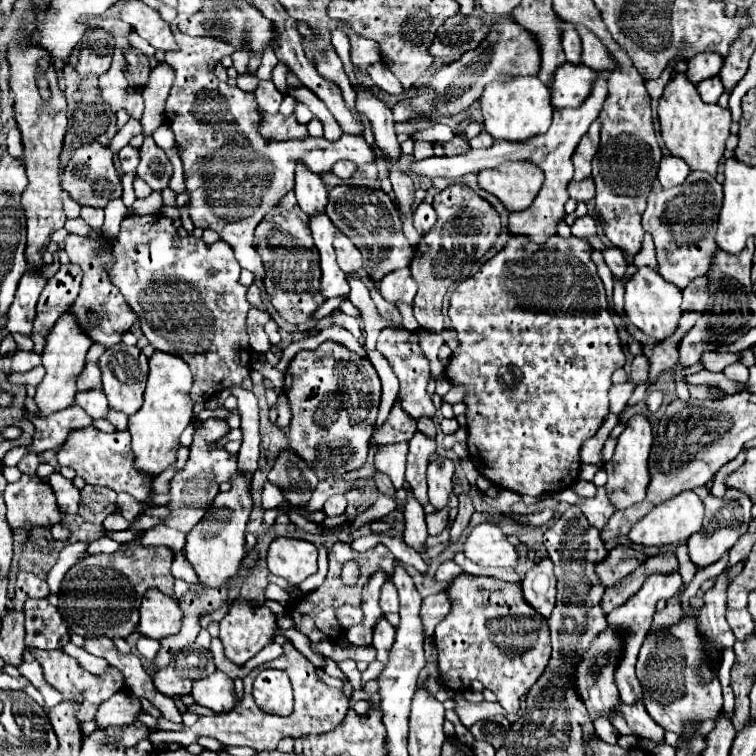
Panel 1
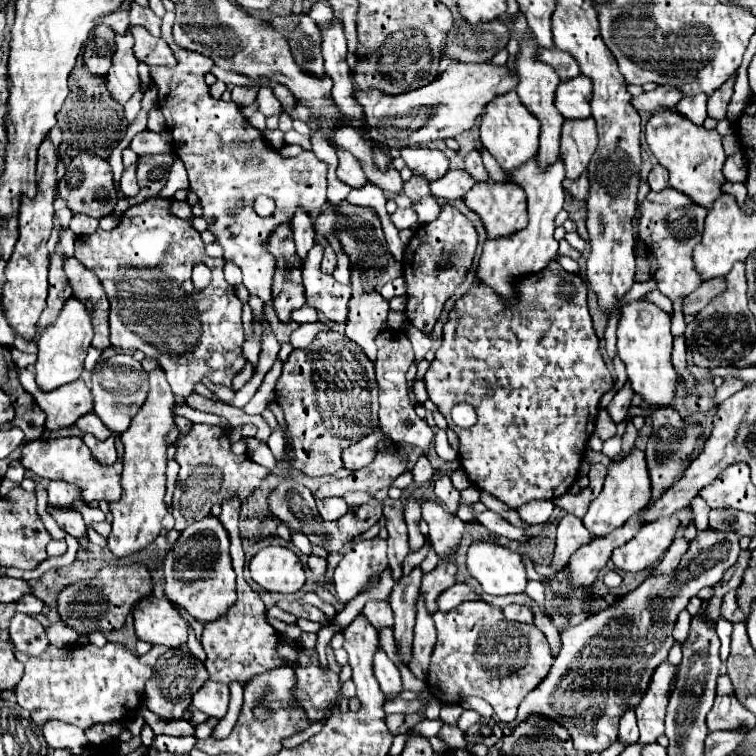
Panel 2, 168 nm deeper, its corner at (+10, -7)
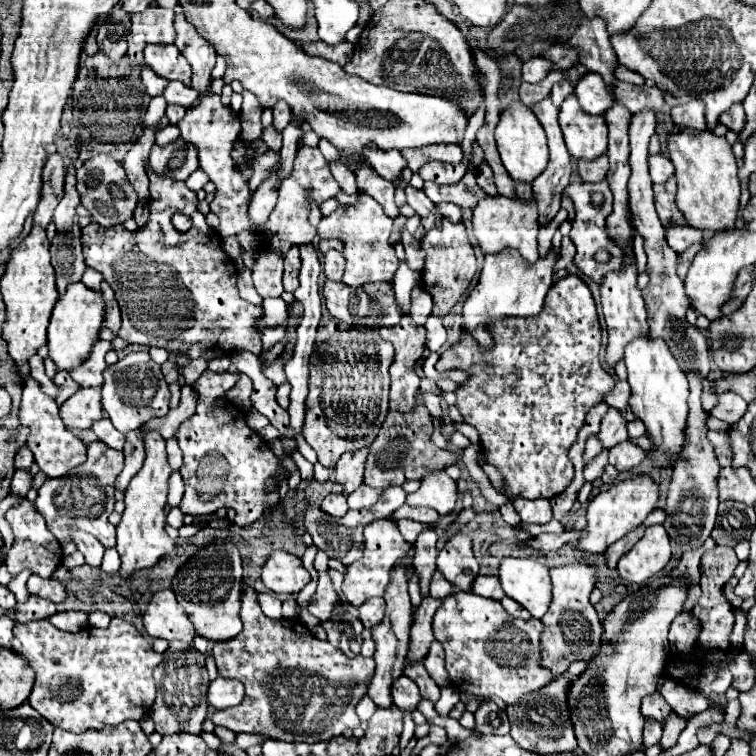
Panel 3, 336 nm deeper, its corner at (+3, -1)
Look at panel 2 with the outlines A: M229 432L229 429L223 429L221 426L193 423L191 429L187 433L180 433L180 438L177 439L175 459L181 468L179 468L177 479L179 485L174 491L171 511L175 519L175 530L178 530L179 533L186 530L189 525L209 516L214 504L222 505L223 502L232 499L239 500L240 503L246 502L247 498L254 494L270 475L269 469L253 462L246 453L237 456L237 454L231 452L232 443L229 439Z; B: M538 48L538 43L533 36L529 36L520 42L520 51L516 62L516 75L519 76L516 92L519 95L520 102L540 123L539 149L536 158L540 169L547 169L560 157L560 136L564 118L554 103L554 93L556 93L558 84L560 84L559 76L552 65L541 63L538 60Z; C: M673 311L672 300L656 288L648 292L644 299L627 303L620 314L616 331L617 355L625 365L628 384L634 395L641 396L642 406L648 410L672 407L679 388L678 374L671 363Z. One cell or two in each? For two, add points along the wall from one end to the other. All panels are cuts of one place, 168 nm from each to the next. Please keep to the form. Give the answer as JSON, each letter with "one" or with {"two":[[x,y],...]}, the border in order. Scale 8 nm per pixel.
{"A":"one","B":"one","C":{"two":[[644,299],[654,303],[671,317]]}}

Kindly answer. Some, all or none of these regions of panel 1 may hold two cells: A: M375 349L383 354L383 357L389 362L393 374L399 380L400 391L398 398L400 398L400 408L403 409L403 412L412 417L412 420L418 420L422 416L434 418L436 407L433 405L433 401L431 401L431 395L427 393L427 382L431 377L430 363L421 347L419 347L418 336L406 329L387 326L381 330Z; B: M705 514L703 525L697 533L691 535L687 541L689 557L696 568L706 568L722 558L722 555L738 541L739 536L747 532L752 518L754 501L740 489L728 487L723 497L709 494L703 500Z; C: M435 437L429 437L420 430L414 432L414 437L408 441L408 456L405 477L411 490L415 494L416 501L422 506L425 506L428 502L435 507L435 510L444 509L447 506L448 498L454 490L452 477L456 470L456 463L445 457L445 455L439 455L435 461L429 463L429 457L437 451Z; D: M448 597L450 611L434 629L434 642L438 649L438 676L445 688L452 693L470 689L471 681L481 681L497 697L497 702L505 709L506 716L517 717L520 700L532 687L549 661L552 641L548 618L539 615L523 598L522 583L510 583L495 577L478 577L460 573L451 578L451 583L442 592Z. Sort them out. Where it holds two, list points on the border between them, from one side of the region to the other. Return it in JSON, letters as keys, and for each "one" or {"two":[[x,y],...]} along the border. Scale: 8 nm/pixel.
{"A":"one","B":"one","C":{"two":[[429,463],[425,472],[428,501]]},"D":"one"}

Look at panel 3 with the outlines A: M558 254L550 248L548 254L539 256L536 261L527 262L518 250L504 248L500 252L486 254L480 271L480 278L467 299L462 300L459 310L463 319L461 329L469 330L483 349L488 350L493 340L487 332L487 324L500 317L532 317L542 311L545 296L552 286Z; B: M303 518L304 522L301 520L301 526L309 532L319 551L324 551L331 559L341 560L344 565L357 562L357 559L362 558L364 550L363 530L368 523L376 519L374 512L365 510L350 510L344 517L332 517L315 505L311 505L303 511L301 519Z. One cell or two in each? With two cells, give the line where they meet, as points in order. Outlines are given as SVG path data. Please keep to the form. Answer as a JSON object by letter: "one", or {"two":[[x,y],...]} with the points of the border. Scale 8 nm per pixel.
{"A":"one","B":"one"}

